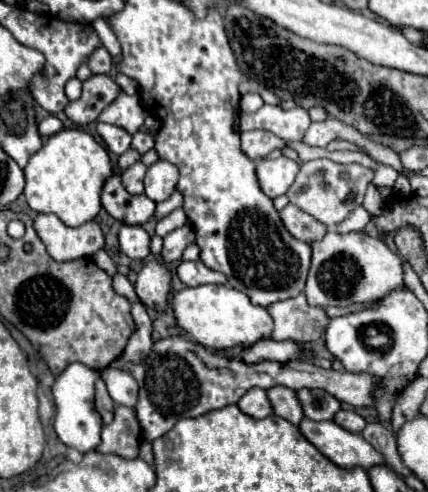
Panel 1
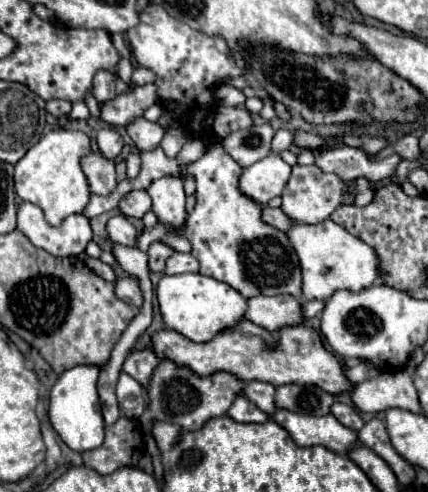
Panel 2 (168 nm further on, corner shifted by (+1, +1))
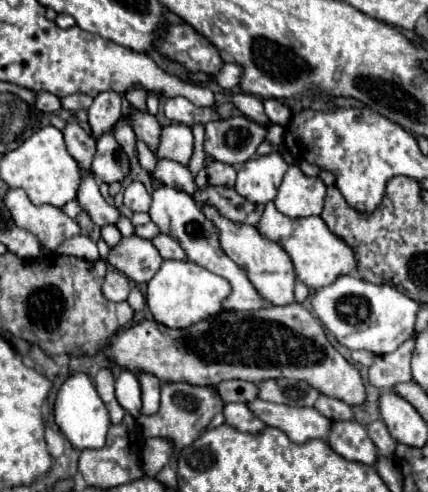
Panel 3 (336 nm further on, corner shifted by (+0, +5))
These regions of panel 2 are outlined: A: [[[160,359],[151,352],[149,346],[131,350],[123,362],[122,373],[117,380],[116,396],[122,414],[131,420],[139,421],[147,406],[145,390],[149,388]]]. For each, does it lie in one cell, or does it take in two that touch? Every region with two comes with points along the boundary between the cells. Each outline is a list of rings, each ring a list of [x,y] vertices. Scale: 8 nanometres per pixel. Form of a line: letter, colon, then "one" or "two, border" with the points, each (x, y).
A: two, border (122, 373), (130, 374), (144, 390)

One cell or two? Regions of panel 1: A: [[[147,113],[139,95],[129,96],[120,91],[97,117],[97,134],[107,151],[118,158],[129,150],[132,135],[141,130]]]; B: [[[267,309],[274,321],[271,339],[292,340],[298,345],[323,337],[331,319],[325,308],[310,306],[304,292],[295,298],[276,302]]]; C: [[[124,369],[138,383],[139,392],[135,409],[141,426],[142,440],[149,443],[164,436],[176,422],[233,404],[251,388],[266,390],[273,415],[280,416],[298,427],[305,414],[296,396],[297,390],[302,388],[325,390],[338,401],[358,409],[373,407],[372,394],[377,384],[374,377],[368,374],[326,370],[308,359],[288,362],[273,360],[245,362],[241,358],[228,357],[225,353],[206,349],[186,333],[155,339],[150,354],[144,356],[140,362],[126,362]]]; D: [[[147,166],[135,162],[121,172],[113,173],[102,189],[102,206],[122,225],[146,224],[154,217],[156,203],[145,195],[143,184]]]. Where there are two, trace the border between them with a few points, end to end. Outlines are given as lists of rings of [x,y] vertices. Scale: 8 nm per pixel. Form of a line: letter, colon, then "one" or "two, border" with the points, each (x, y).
A: two, border (97, 122), (104, 121), (119, 125), (131, 135)
B: one
C: two, border (267, 391), (274, 385), (284, 385), (295, 391)
D: two, border (119, 176), (121, 184), (129, 193), (144, 194)

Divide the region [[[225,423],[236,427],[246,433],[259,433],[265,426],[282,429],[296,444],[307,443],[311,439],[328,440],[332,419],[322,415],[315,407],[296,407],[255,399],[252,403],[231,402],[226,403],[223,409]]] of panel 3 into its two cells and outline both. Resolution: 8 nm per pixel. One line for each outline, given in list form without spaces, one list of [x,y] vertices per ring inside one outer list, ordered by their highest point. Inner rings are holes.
[[[261,399],[247,404],[264,426],[282,429],[293,443],[303,444],[311,439],[328,440],[333,421],[315,407],[296,407]]]
[[[246,402],[226,403],[223,409],[225,423],[236,427],[239,431],[246,433],[259,433],[264,423],[255,413],[252,413]]]

